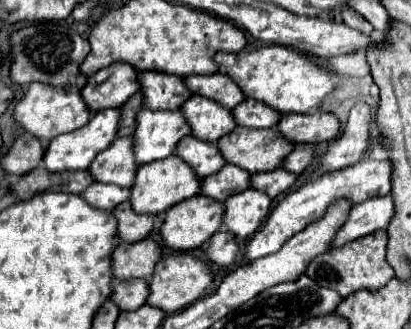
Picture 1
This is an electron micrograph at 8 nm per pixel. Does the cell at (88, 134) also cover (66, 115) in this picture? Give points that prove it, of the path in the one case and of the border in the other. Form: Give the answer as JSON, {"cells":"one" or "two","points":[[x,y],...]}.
{"cells":"two","points":[[45,145],[55,137],[80,129],[89,122],[92,114]]}

